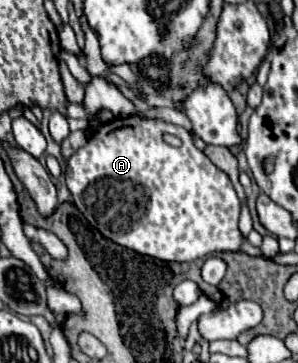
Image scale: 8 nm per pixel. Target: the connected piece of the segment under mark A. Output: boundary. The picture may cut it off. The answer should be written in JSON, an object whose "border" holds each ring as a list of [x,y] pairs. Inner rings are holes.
{"border":[[[131,115],[103,123],[89,137],[87,145],[67,161],[65,177],[73,195],[73,203],[77,209],[81,209],[81,213],[85,213],[85,219],[111,241],[117,241],[119,245],[125,245],[141,255],[151,255],[161,261],[195,261],[209,253],[239,251],[241,243],[245,241],[239,231],[241,201],[229,175],[215,167],[211,159],[193,145],[187,129],[163,119]],[[163,133],[177,135],[181,139],[181,147],[167,145],[161,137]]]}

